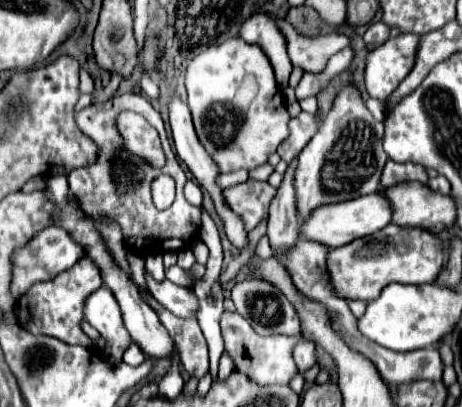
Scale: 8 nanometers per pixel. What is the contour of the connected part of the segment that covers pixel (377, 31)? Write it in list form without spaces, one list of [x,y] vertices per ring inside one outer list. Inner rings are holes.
[[[377,20],[377,22],[369,24],[369,28],[367,28],[363,40],[365,40],[365,44],[371,44],[371,42],[383,44],[383,42],[387,42],[387,38],[389,38],[389,30],[391,30],[391,28],[385,26],[385,22]]]

